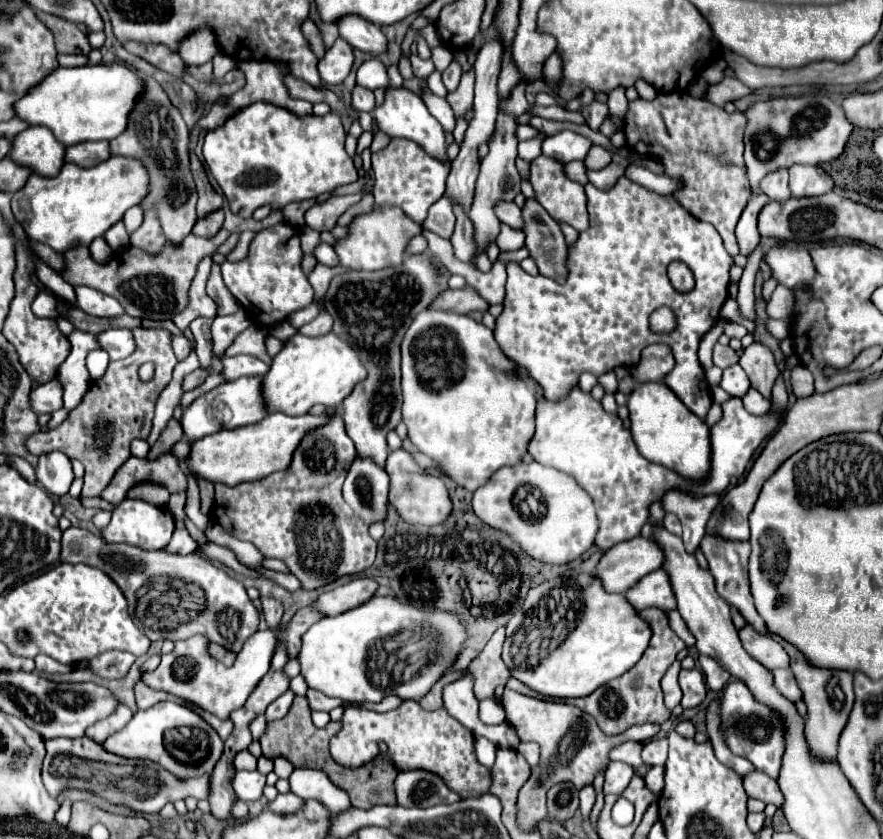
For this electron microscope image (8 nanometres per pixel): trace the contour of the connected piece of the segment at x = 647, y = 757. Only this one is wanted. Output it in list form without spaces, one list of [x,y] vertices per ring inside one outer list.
[[[665,737],[661,739],[651,739],[643,745],[643,751],[641,751],[641,757],[643,757],[643,763],[653,767],[653,765],[659,765],[659,767],[665,767],[665,761],[667,761],[667,751],[669,751],[669,743]]]

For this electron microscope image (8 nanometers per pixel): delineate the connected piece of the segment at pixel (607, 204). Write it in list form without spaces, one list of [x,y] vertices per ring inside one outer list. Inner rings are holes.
[[[619,177],[619,181],[617,181],[611,189],[607,189],[607,191],[601,191],[601,189],[597,189],[595,185],[587,183],[587,185],[585,185],[585,195],[587,195],[587,209],[589,209],[591,227],[589,227],[589,231],[583,231],[583,233],[579,235],[579,241],[575,243],[575,247],[569,247],[569,279],[567,279],[565,285],[559,285],[559,283],[555,283],[553,279],[543,277],[543,275],[531,277],[531,275],[527,275],[527,273],[521,269],[521,265],[515,263],[515,261],[511,261],[511,263],[507,265],[507,295],[505,295],[505,303],[503,303],[505,309],[503,309],[503,313],[497,317],[497,329],[495,329],[495,339],[497,339],[499,347],[501,347],[501,351],[503,351],[513,363],[517,363],[517,365],[529,369],[531,377],[543,387],[545,397],[557,399],[557,397],[565,397],[565,393],[569,393],[569,389],[571,389],[573,385],[577,385],[577,379],[579,379],[579,375],[581,375],[583,371],[589,371],[589,373],[593,373],[593,375],[601,375],[601,373],[611,371],[611,369],[615,369],[615,367],[633,367],[633,365],[637,365],[639,353],[641,353],[643,347],[647,347],[647,345],[651,345],[651,343],[665,343],[665,345],[669,345],[669,347],[673,349],[675,369],[673,369],[663,381],[675,391],[675,395],[677,395],[697,417],[705,419],[705,415],[707,415],[707,411],[709,411],[709,407],[711,407],[711,395],[709,395],[709,385],[707,385],[707,379],[705,379],[705,371],[703,371],[703,367],[701,367],[701,363],[699,363],[699,359],[697,359],[697,349],[699,349],[699,341],[703,339],[703,335],[719,321],[719,311],[721,311],[725,299],[729,297],[729,269],[731,269],[731,265],[733,265],[731,255],[727,255],[727,251],[725,251],[725,247],[723,247],[723,241],[719,239],[719,233],[717,233],[709,223],[701,223],[701,221],[697,221],[695,217],[691,217],[691,215],[675,201],[675,197],[671,197],[671,195],[665,195],[665,197],[663,197],[663,195],[657,195],[657,193],[653,193],[653,191],[649,191],[649,189],[645,189],[645,187],[637,185],[637,183],[633,183],[633,181],[629,181],[627,177]],[[671,261],[683,261],[683,263],[687,263],[687,265],[693,267],[693,271],[695,271],[695,289],[693,289],[693,291],[689,291],[689,293],[677,293],[677,291],[671,287],[671,283],[669,283],[669,279],[667,279],[667,265],[669,265]],[[663,305],[667,305],[667,307],[671,307],[671,309],[675,311],[675,315],[677,315],[677,329],[675,329],[673,333],[669,333],[669,335],[655,335],[655,333],[649,331],[649,315],[651,315],[655,309],[663,307]]]

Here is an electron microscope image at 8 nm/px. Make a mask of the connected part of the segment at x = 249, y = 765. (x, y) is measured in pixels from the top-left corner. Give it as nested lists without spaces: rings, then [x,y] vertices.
[[[241,751],[235,757],[235,769],[257,769],[257,759],[249,751]]]

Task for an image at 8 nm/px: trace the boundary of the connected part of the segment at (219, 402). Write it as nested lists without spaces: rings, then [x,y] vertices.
[[[241,377],[237,381],[229,381],[213,391],[209,391],[207,395],[199,397],[183,413],[181,427],[183,427],[185,437],[187,439],[201,439],[205,435],[213,435],[213,433],[223,431],[223,429],[237,429],[243,425],[259,423],[261,419],[265,419],[269,415],[265,411],[267,407],[263,401],[261,387],[263,387],[263,377]]]

